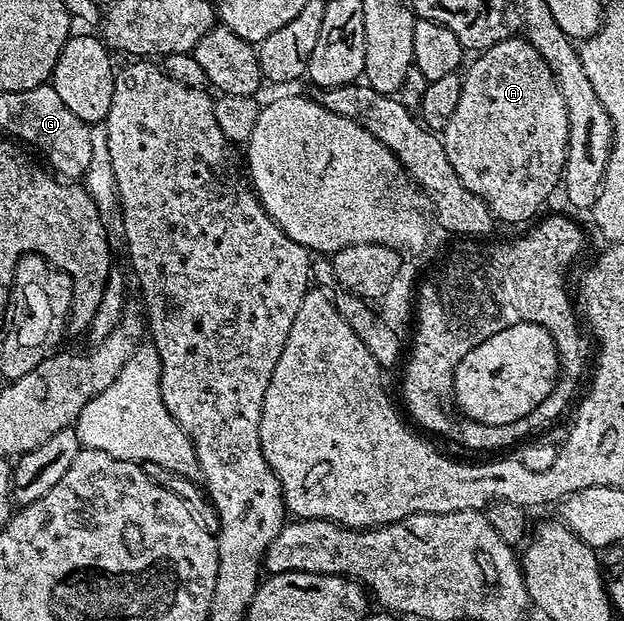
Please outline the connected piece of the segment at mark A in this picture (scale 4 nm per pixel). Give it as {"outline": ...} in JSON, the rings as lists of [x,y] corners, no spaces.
{"outline":[[[507,36],[502,38],[496,44],[489,46],[488,49],[481,51],[475,57],[478,59],[470,67],[468,67],[469,65],[465,67],[465,70],[467,69],[466,74],[461,75],[460,100],[456,100],[456,108],[452,112],[448,124],[442,127],[440,131],[444,152],[448,156],[448,164],[452,164],[452,168],[456,168],[456,176],[460,176],[460,180],[464,180],[464,188],[468,188],[468,192],[476,192],[476,196],[480,196],[480,200],[484,200],[484,204],[490,209],[490,213],[494,215],[499,223],[526,221],[526,223],[529,223],[535,217],[533,214],[549,200],[550,193],[554,190],[554,185],[556,187],[559,185],[567,154],[567,108],[558,87],[558,82],[554,78],[554,73],[548,68],[544,56],[540,56],[540,52],[536,52],[536,48],[532,48],[532,44],[526,41],[525,37],[517,37]]]}

